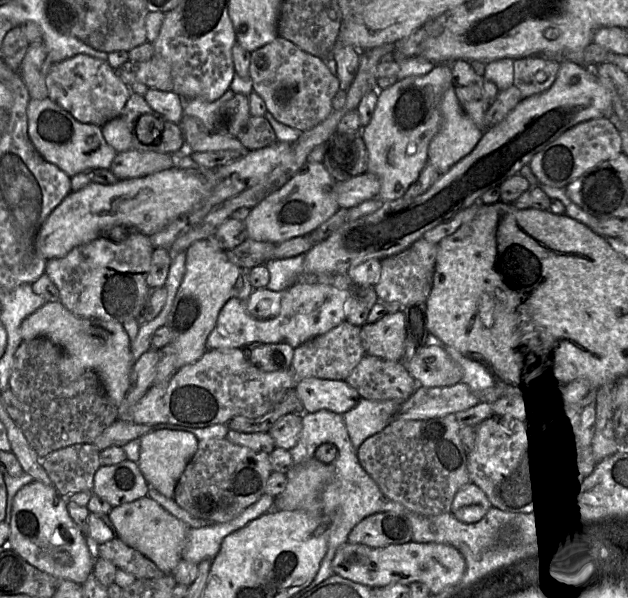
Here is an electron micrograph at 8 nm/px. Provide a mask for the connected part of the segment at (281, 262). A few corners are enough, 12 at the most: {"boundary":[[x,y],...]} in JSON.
{"boundary":[[305,254],[265,262],[271,291],[287,289],[303,272]]}

